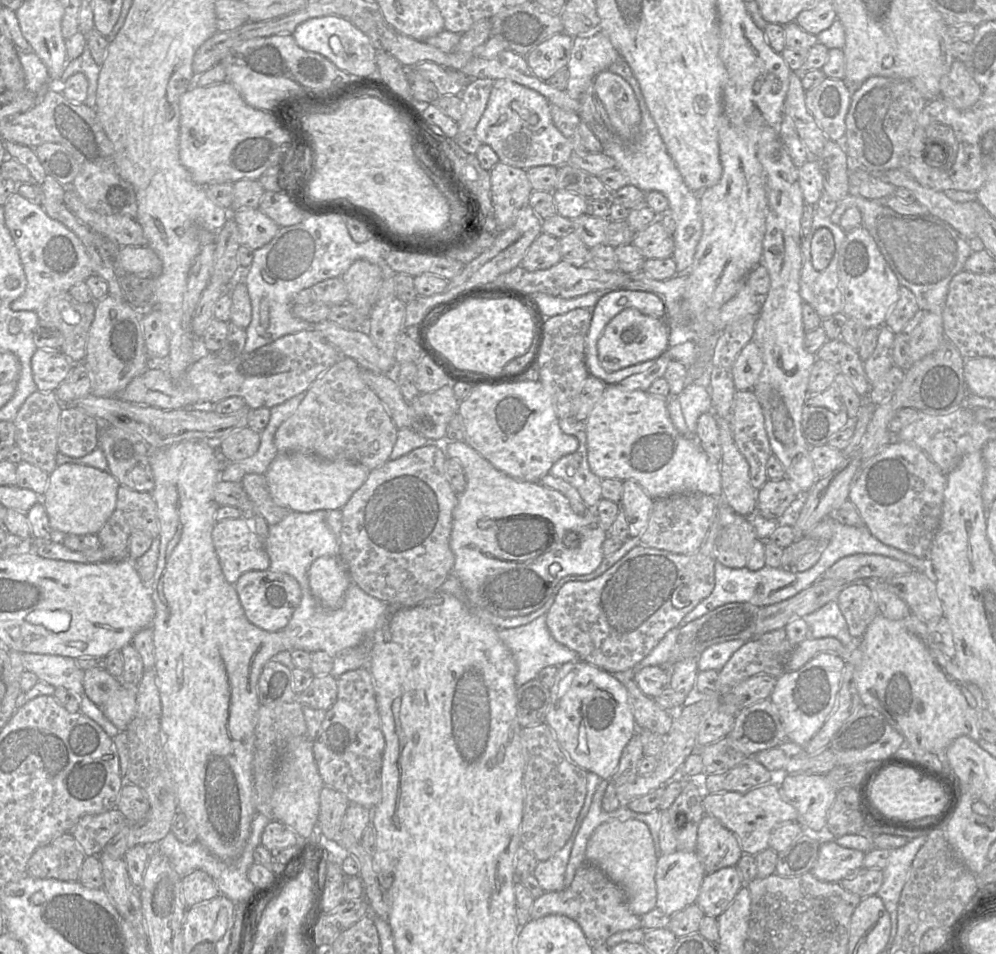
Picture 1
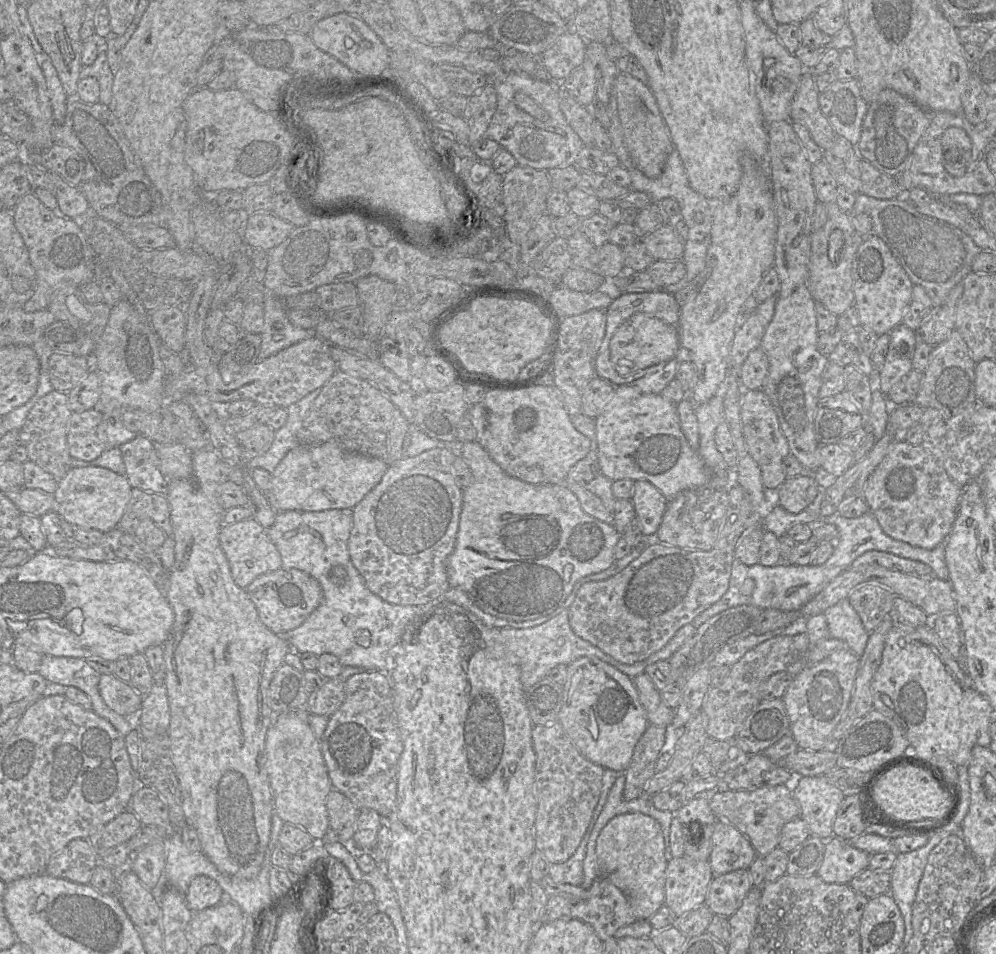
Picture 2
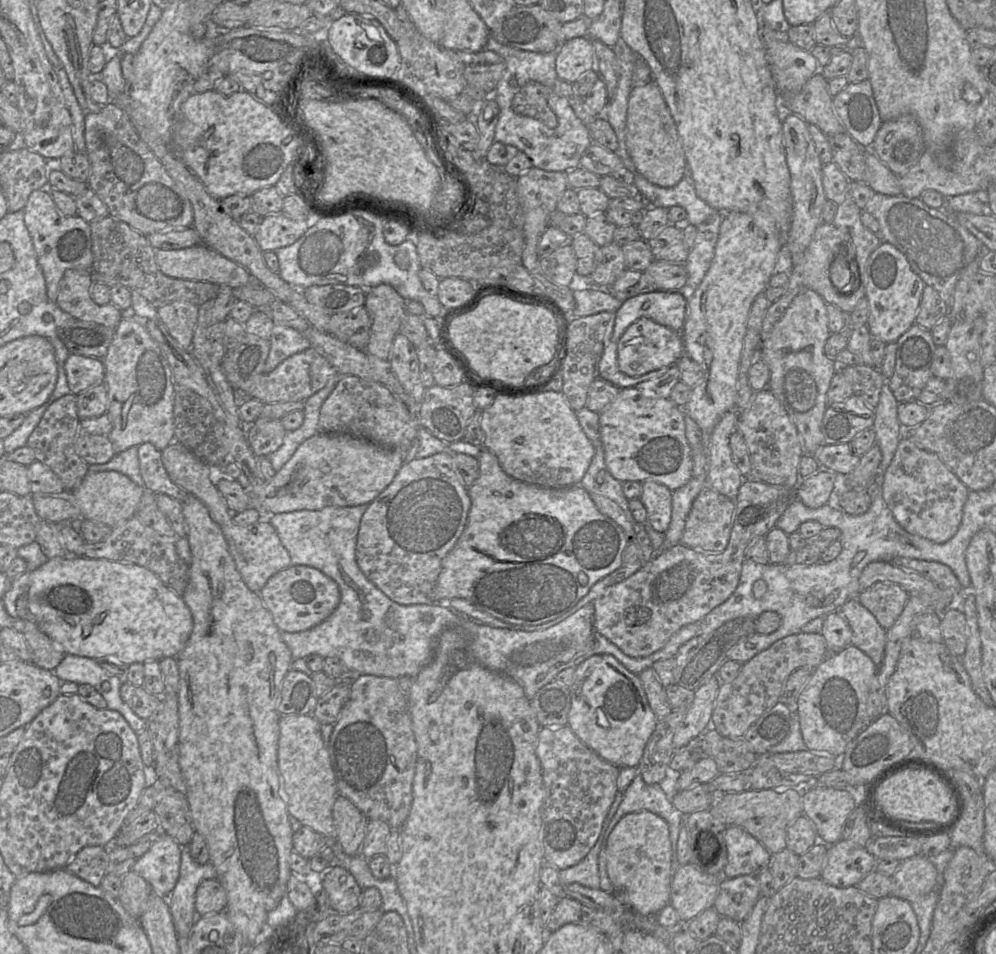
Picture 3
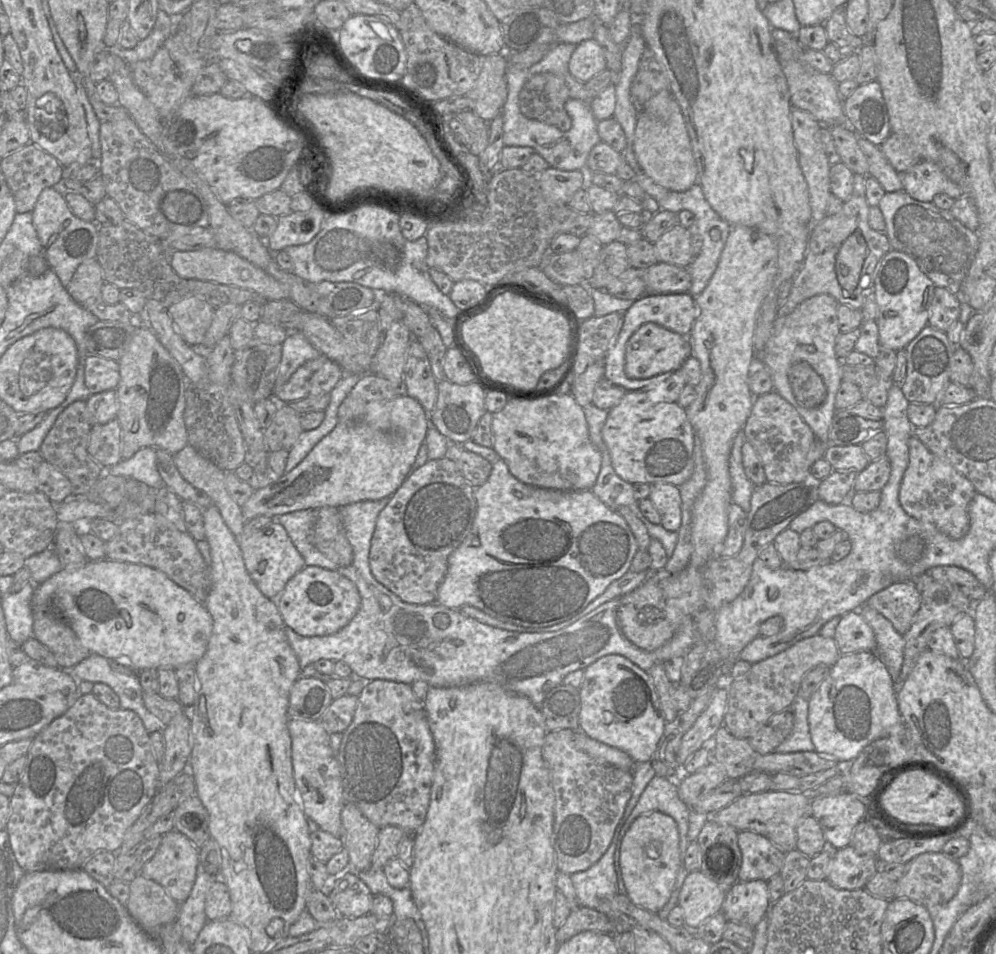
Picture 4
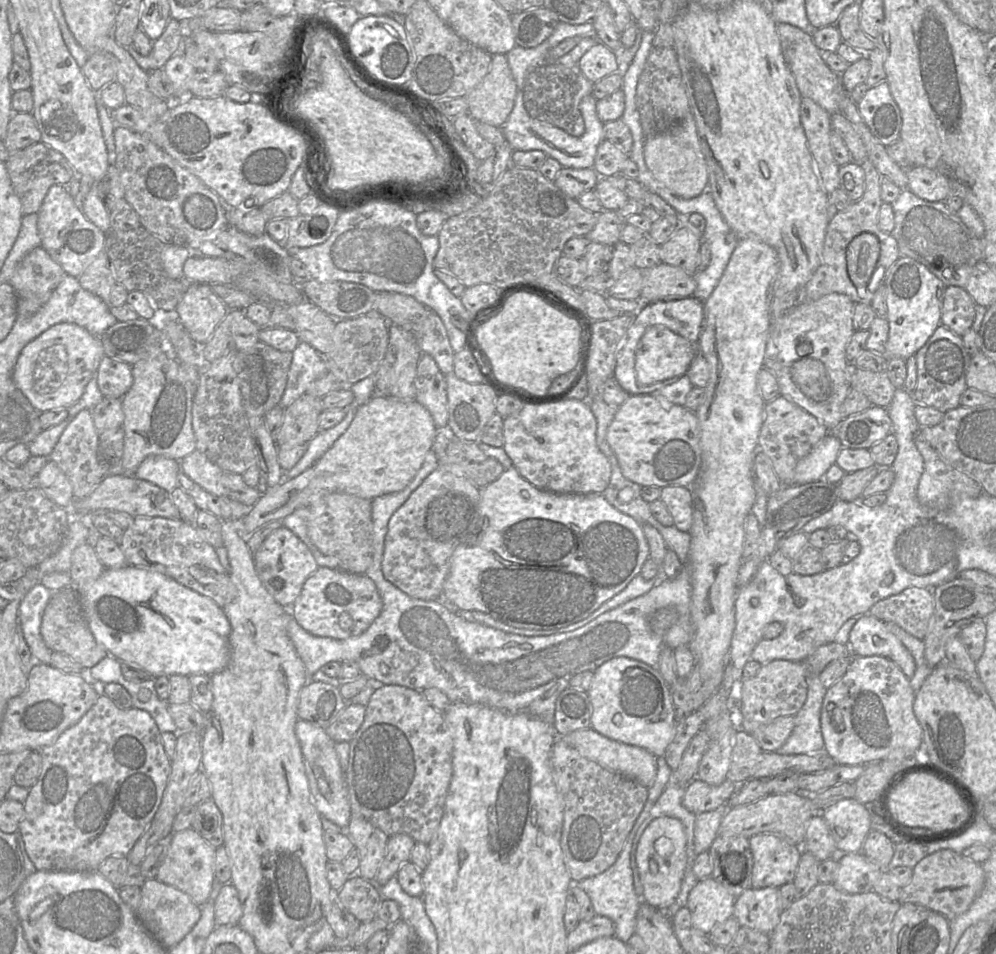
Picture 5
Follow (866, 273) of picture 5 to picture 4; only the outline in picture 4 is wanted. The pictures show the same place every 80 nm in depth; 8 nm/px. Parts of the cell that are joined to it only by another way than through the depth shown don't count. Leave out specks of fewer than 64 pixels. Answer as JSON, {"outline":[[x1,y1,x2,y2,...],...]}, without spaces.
{"outline":[[859,232,853,233,843,242,836,258,835,272,844,290,853,291,859,286,867,256,868,246]]}

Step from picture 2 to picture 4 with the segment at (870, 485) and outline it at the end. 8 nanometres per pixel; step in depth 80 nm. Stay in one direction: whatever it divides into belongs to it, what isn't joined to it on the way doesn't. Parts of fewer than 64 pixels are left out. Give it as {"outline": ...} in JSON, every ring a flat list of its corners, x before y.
{"outline":[[916,436,909,441,909,463,903,475,899,502,905,512,920,521,934,524,950,538,962,537,968,530,968,507,977,494,973,484,950,464,934,455]]}

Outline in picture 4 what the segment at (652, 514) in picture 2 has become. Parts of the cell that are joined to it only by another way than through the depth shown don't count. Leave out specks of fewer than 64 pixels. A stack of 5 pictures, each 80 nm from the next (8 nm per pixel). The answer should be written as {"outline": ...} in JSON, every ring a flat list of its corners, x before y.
{"outline":[[667,483,650,485,650,499,661,516,660,525,677,532,681,526,681,497,679,487]]}

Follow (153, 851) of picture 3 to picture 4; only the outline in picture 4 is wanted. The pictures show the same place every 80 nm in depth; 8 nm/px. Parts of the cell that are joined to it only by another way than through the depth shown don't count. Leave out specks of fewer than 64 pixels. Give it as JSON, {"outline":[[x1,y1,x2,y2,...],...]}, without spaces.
{"outline":[[173,830,162,837,155,855,142,866,140,876,155,881,171,898,182,903,196,879,198,851,184,834]]}

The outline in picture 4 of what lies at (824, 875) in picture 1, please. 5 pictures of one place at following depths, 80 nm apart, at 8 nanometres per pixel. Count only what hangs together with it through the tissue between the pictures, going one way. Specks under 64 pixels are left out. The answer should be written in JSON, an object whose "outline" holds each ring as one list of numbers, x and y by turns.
{"outline":[[850,845,838,849,831,857,826,880,839,889,864,889,879,870,876,856,859,854]]}

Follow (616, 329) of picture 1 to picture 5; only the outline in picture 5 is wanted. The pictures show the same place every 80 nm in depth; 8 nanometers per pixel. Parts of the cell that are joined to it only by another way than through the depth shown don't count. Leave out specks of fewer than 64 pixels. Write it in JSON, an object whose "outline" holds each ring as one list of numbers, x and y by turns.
{"outline":[[650,326,640,339,635,355,635,372,639,383,663,387,685,375,698,355,693,344,664,326]]}

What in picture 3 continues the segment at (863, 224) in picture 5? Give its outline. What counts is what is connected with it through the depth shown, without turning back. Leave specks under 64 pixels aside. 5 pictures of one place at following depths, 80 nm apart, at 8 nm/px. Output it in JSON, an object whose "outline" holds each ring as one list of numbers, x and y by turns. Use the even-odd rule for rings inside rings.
{"outline":[[846,197,838,205,838,210,833,222,820,224,807,247,801,262,792,268,788,291,767,310,761,330,761,340,764,342,776,322,782,317,794,298,804,289,810,289,819,294,826,304,832,304,846,313,854,310,858,302,865,297,865,290,862,285,864,266,870,255,881,245,883,240,877,234,868,230,861,221,863,209,859,208,852,197],[845,246,847,250,847,261,854,277,852,291,839,291,830,278,830,267,840,247]]}

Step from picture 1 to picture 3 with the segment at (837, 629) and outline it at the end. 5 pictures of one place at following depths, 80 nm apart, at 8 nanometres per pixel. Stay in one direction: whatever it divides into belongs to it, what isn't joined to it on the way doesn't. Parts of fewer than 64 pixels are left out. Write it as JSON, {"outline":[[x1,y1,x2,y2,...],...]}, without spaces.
{"outline":[[856,598,848,600,837,612,845,618,852,630,851,645,879,666,884,656,887,630]]}

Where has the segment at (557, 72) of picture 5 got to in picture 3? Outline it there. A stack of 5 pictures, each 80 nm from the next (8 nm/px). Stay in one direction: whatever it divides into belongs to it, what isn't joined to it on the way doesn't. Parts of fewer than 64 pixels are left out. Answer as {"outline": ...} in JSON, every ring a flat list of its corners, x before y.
{"outline":[[530,81,513,98,513,110,524,116,542,121,549,128,558,124,557,116,548,105,553,90,539,82]]}

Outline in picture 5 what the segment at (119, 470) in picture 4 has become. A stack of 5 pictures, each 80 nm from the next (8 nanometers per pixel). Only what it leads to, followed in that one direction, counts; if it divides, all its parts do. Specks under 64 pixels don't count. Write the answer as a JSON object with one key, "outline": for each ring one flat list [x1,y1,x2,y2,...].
{"outline":[[151,455,142,461,133,476,170,492,179,488,178,474,182,472,179,462,161,455]]}

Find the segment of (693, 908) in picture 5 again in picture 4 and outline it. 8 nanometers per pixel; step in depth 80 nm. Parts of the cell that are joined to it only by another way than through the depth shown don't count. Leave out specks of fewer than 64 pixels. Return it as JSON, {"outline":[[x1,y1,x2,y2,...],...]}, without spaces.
{"outline":[[700,871,689,872,678,900,678,906,684,911,685,925,698,928,705,919,721,912,726,890]]}

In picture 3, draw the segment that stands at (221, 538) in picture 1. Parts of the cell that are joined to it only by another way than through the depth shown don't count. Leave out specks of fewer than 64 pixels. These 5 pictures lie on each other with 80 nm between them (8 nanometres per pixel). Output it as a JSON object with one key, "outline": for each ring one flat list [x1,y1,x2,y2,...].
{"outline":[[262,518,251,525,222,528,222,531,243,581,256,593,260,592,271,576,292,565,289,552,281,543,277,531,269,523,268,518]]}

